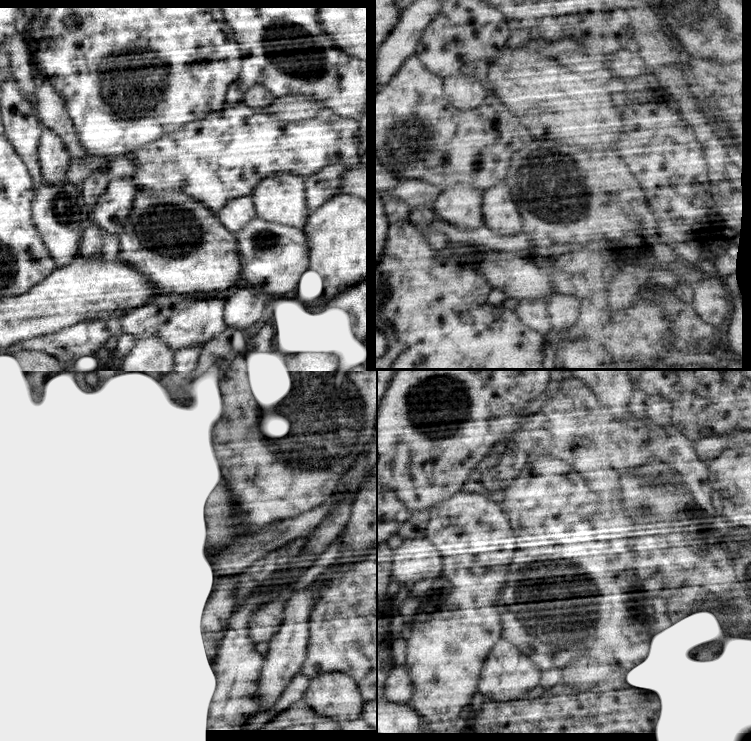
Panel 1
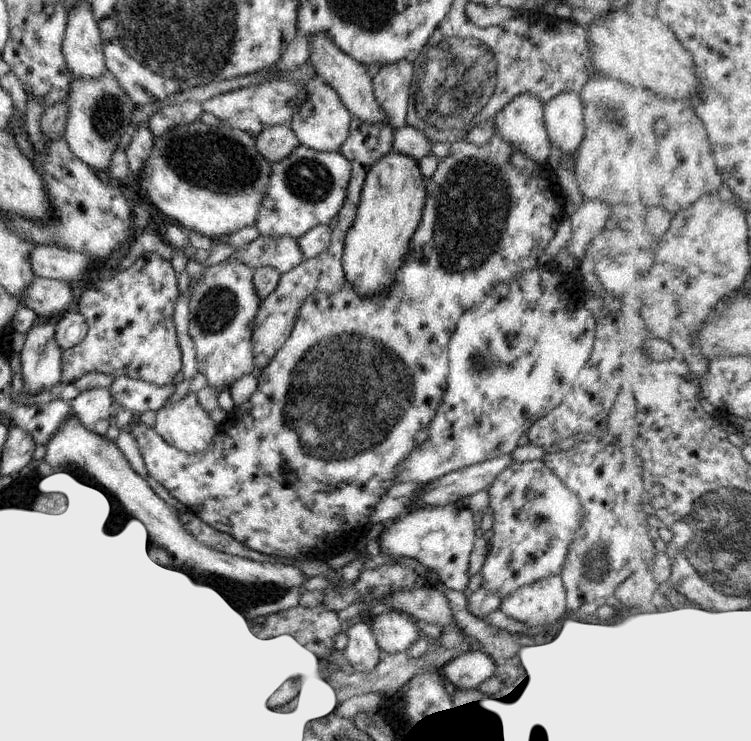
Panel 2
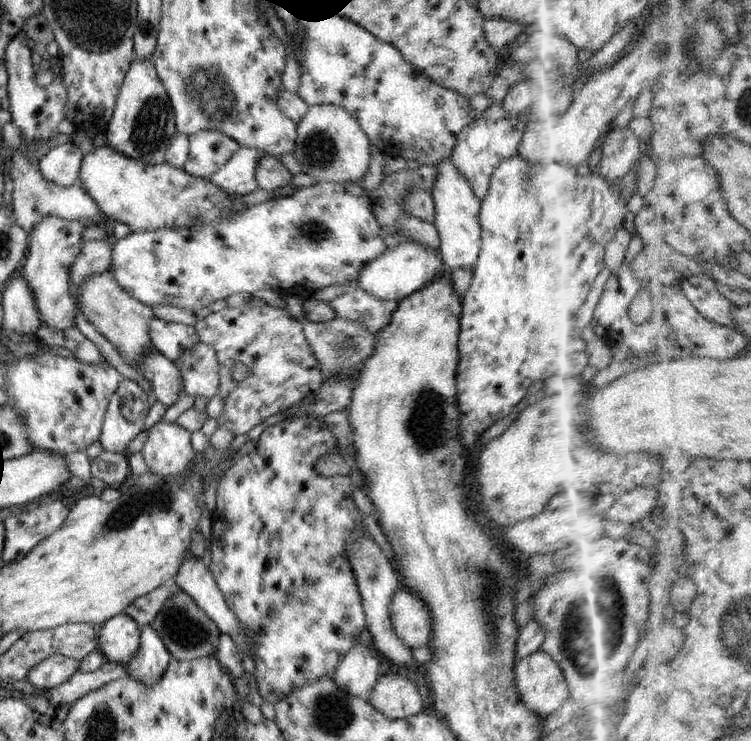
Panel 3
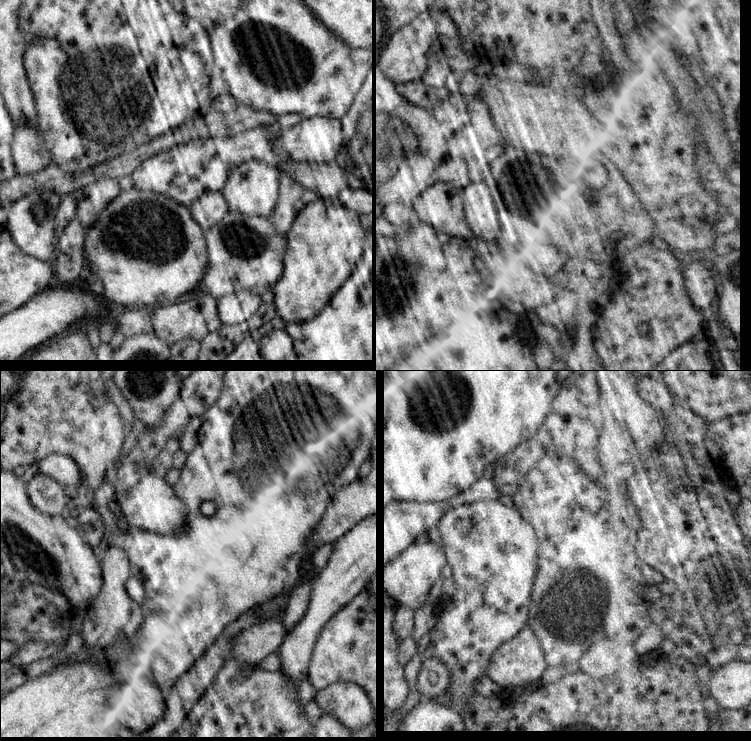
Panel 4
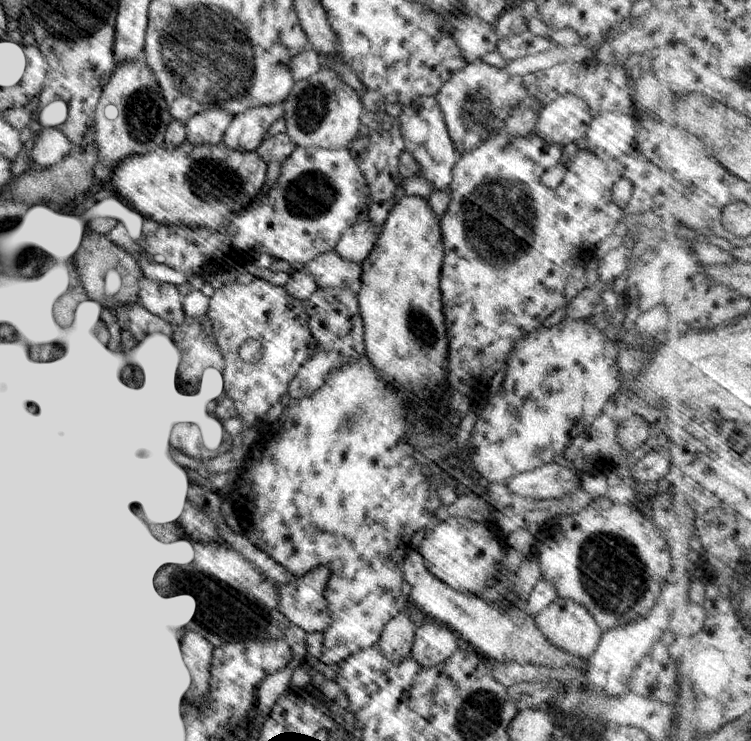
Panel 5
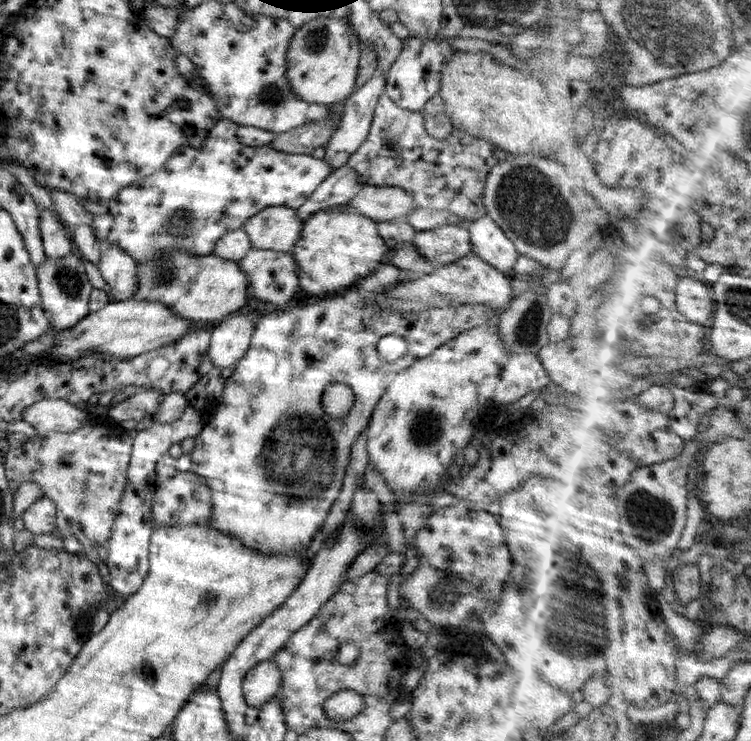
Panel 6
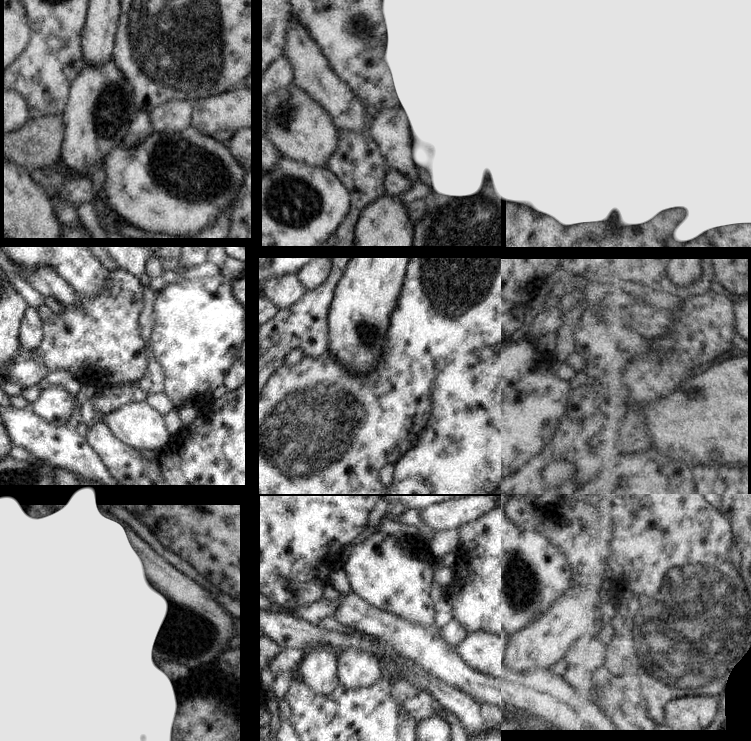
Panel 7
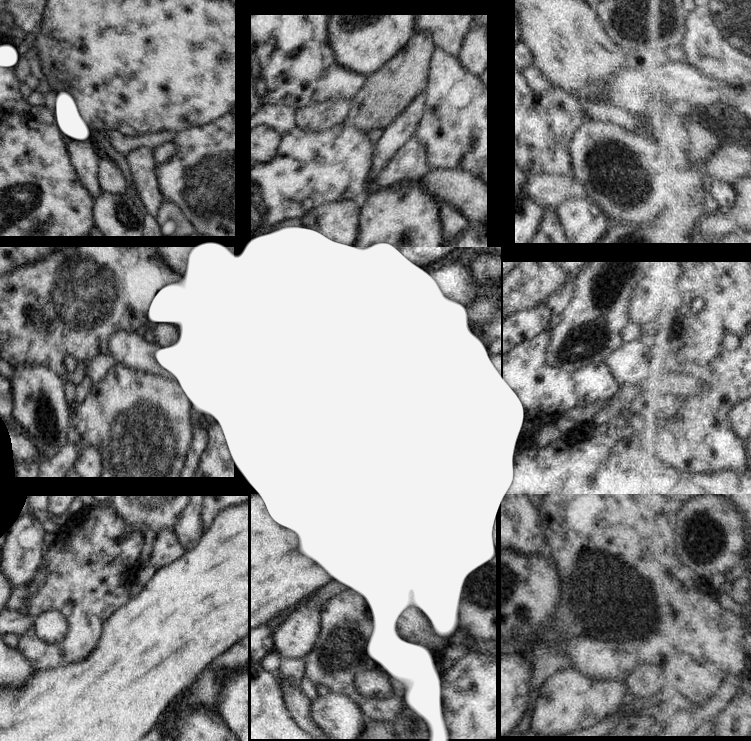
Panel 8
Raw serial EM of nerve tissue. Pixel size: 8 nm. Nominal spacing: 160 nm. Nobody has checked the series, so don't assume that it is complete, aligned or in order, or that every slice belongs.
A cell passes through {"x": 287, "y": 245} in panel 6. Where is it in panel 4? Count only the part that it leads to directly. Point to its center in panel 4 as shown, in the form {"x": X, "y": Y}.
{"x": 252, "y": 188}

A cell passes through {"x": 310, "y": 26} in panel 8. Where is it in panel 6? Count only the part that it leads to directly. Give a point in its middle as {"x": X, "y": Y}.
{"x": 241, "y": 56}

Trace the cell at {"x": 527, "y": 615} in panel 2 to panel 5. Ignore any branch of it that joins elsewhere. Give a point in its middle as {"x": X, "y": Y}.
{"x": 568, "y": 626}

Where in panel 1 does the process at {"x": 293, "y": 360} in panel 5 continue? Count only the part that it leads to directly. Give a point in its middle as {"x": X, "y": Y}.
{"x": 149, "y": 366}

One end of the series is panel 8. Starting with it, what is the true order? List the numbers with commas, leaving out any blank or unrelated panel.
8, 6, 1, 4, 2, 7, 5, 3

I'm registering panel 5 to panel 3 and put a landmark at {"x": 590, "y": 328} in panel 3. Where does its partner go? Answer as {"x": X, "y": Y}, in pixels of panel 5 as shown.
{"x": 591, "y": 286}

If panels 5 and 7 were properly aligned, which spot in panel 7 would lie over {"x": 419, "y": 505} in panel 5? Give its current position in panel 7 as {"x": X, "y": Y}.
{"x": 349, "y": 520}

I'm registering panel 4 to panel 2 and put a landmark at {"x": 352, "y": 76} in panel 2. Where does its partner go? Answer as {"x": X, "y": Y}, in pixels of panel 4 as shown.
{"x": 275, "y": 130}

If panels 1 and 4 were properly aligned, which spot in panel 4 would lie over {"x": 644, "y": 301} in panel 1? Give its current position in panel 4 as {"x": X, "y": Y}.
{"x": 630, "y": 289}

